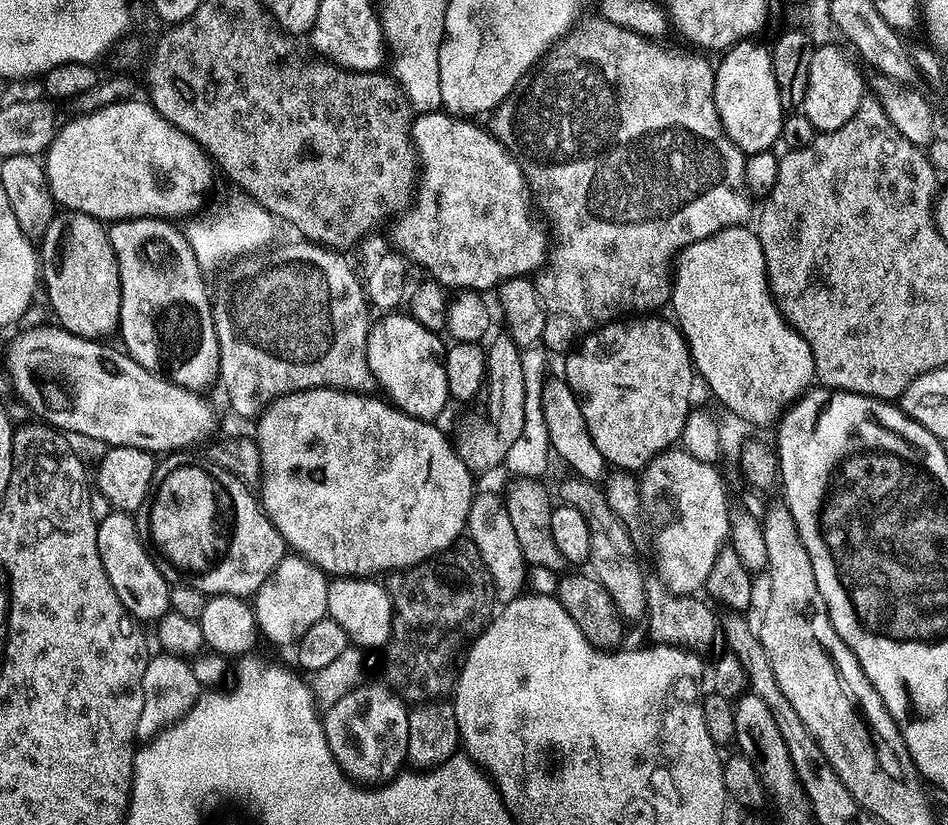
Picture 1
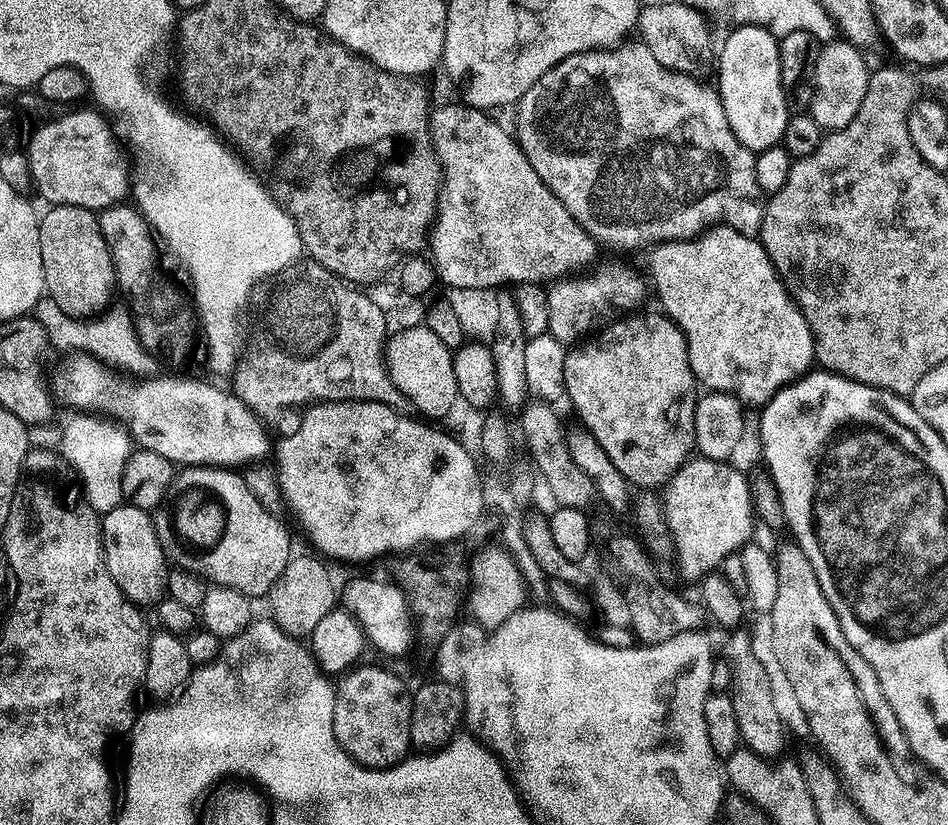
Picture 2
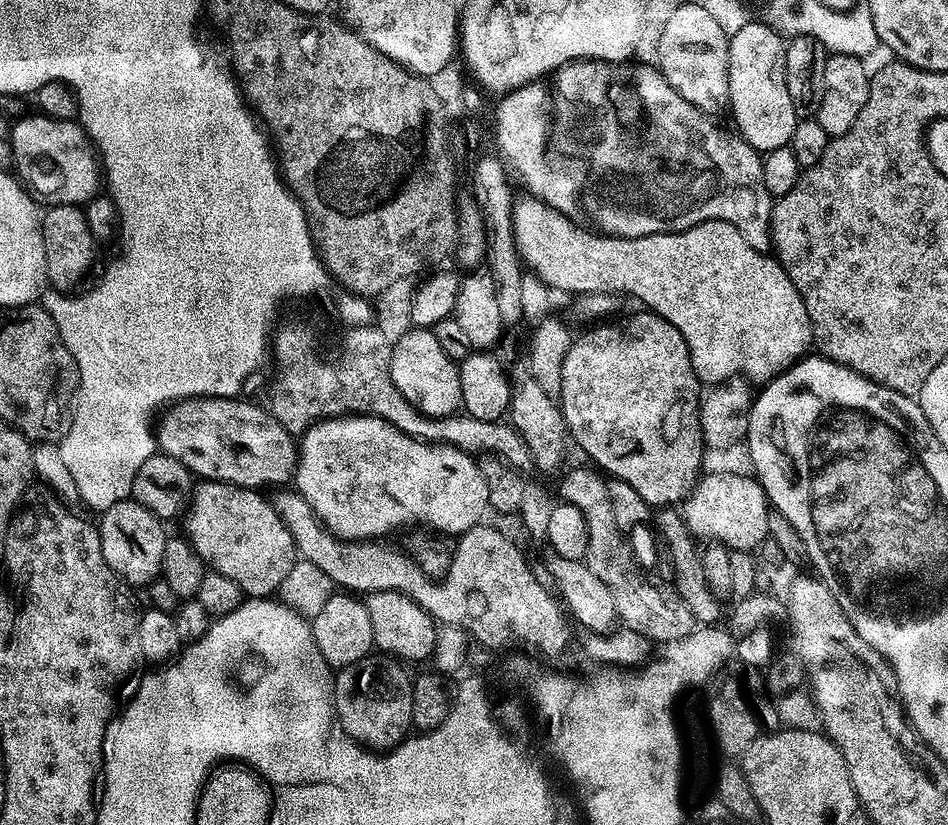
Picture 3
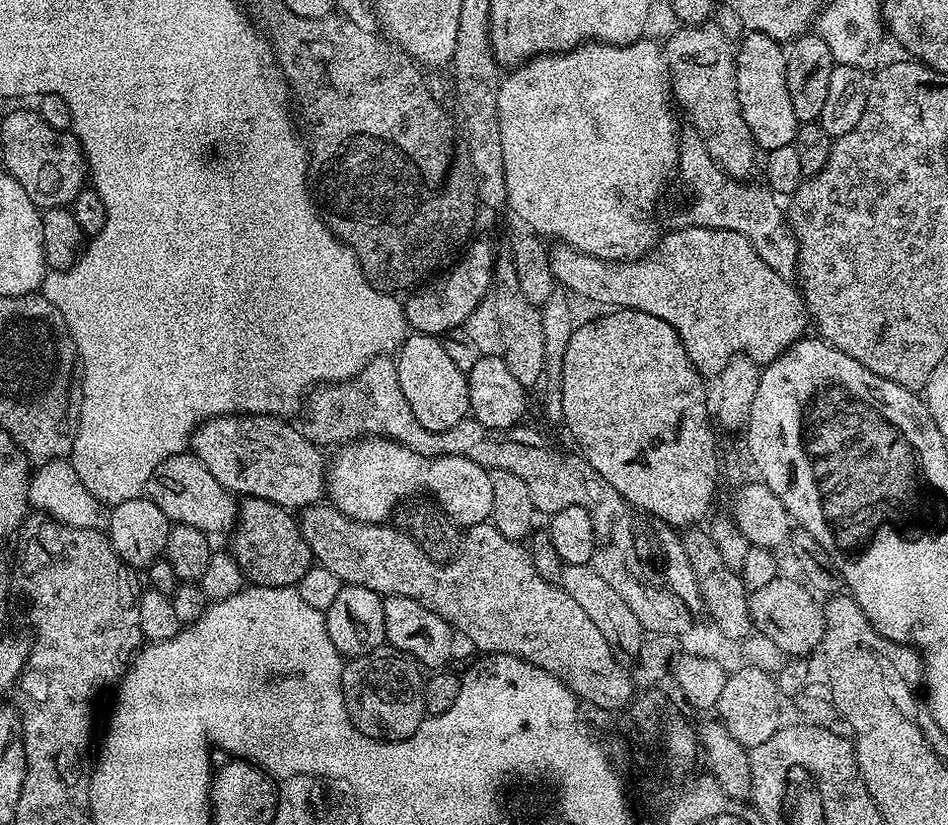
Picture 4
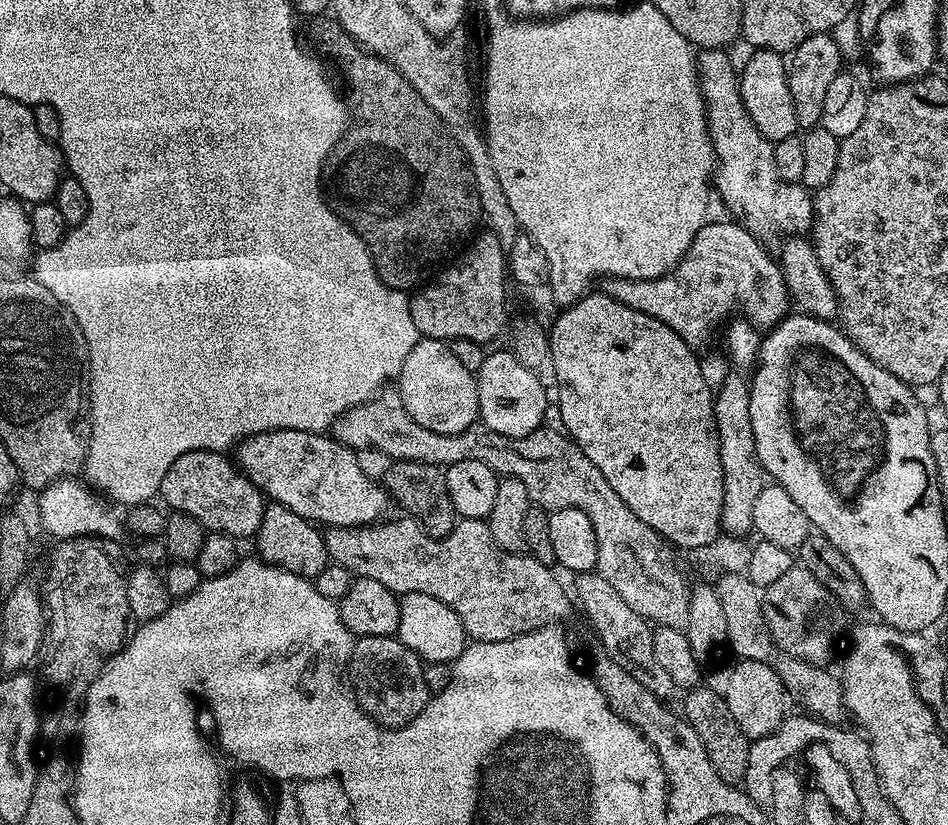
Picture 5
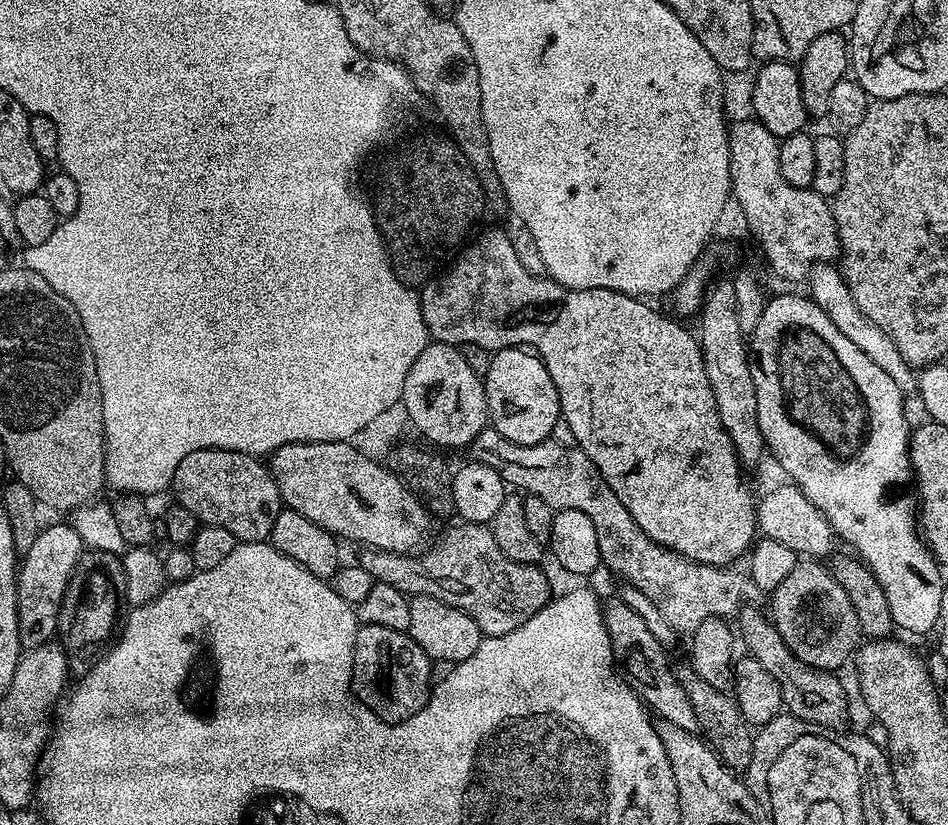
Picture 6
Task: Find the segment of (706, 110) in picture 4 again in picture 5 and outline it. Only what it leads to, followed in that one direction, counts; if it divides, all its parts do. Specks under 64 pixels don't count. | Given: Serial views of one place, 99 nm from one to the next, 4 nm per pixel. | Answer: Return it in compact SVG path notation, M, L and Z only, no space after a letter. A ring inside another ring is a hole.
M710 48L701 51L698 56L698 71L700 74L700 93L704 96L704 109L708 112L708 133L712 149L716 155L714 169L714 188L724 199L724 204L733 212L735 219L744 225L744 229L761 242L769 242L775 236L779 238L796 238L812 231L814 213L812 211L813 193L802 185L787 184L778 174L778 166L774 166L773 141L768 140L754 126L754 118L745 110L740 100L740 82L737 69L732 69L732 60L727 51Z

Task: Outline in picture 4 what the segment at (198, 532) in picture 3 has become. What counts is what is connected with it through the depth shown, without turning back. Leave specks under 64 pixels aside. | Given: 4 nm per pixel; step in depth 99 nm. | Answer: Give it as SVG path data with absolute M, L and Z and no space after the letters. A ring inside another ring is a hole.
M253 496L241 499L231 536L232 557L244 571L245 581L252 584L290 588L299 584L302 574L313 567L312 551L306 546L306 538L302 538L297 517L274 502Z

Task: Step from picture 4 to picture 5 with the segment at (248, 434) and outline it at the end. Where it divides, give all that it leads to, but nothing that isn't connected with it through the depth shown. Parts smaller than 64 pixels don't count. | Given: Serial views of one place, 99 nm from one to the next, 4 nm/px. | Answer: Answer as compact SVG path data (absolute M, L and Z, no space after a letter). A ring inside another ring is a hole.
M274 430L257 436L248 436L235 445L235 463L241 472L258 486L271 503L281 504L294 514L312 521L317 526L328 528L363 528L372 526L381 519L380 516L390 506L388 492L377 481L372 481L364 473L355 451L348 445L323 432L302 432L300 430Z

